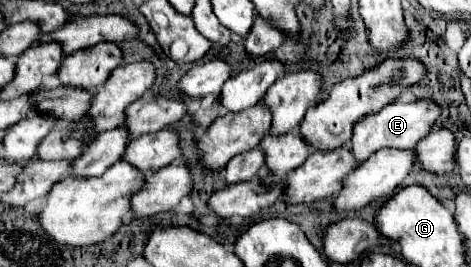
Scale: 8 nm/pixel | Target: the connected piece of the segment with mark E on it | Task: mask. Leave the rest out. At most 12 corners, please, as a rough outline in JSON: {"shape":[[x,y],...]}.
{"shape":[[432,101],[390,103],[354,123],[350,151],[414,149],[440,115]]}

